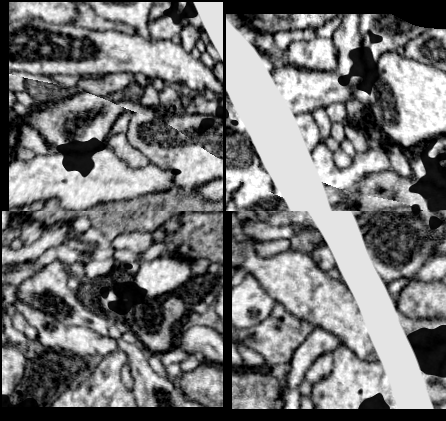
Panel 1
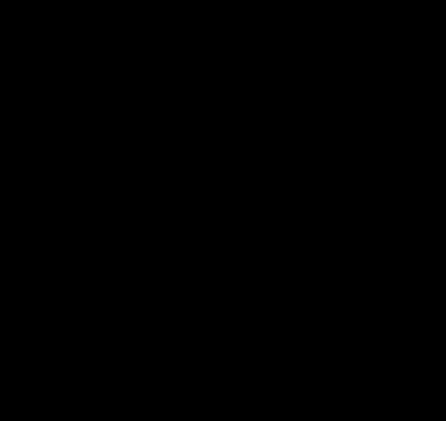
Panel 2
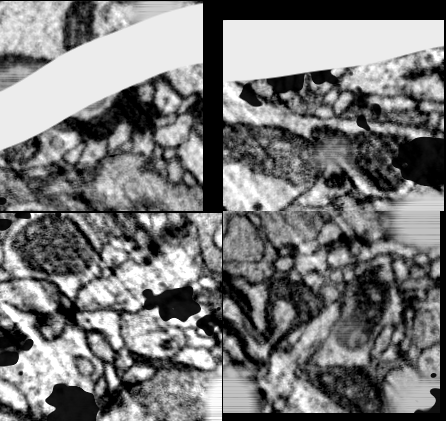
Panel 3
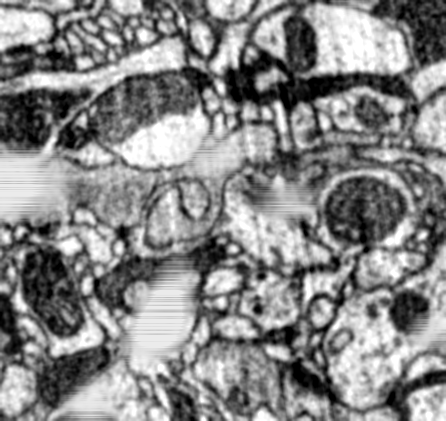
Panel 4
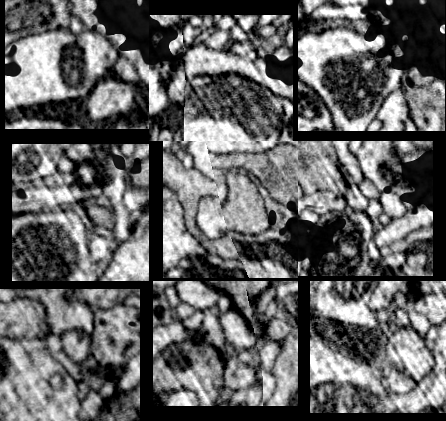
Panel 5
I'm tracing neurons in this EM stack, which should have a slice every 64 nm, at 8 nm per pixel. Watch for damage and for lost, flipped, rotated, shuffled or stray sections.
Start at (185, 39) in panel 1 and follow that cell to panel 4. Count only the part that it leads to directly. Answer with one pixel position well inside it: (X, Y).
(134, 5)

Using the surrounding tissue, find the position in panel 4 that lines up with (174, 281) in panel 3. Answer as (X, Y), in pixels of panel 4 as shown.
(248, 240)

